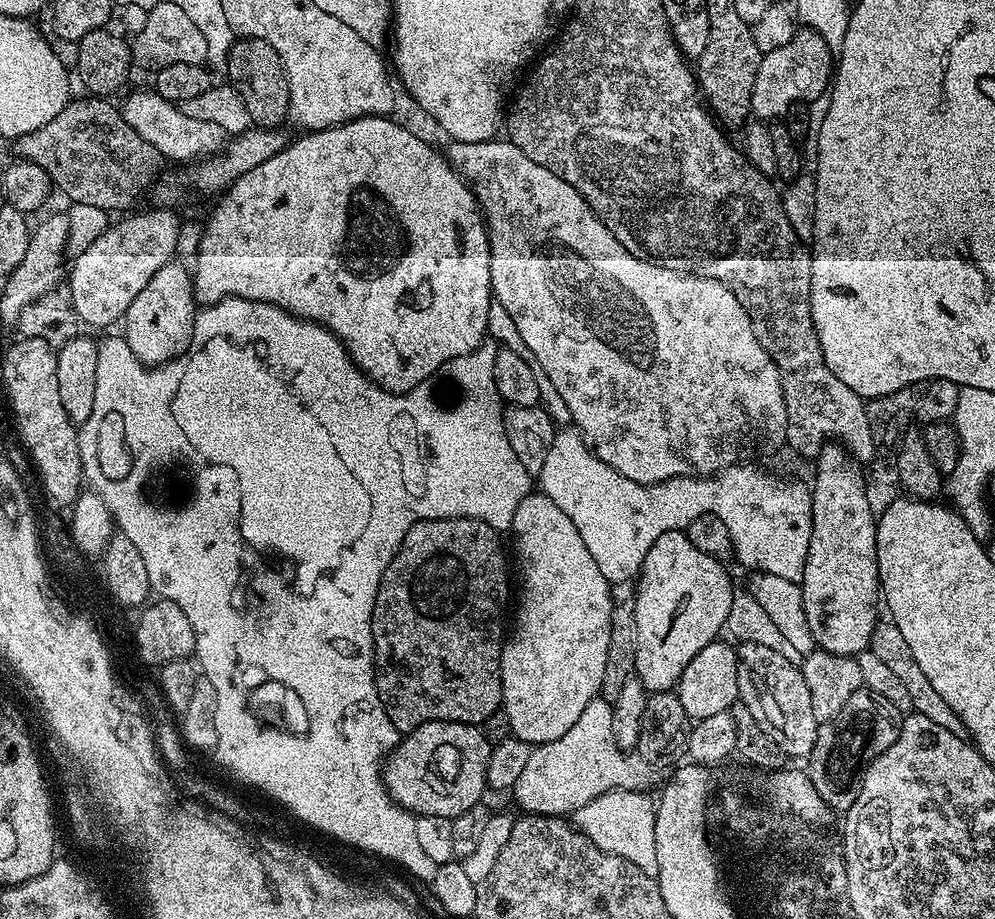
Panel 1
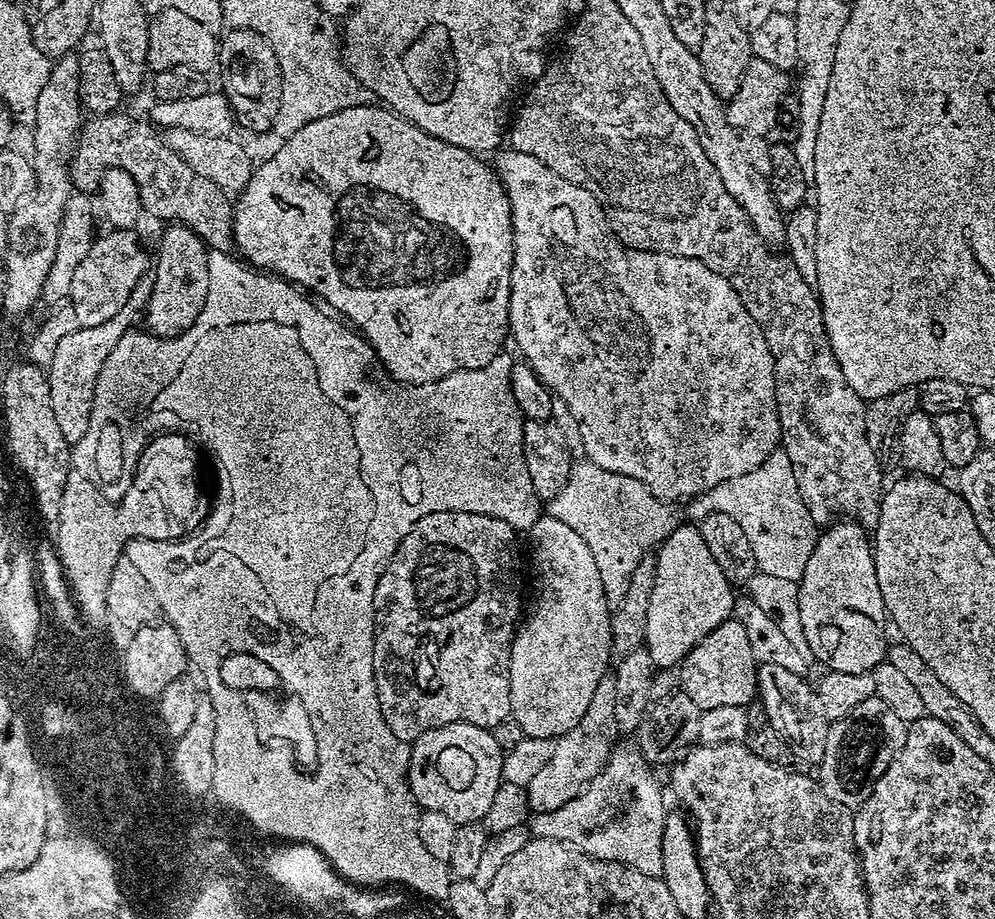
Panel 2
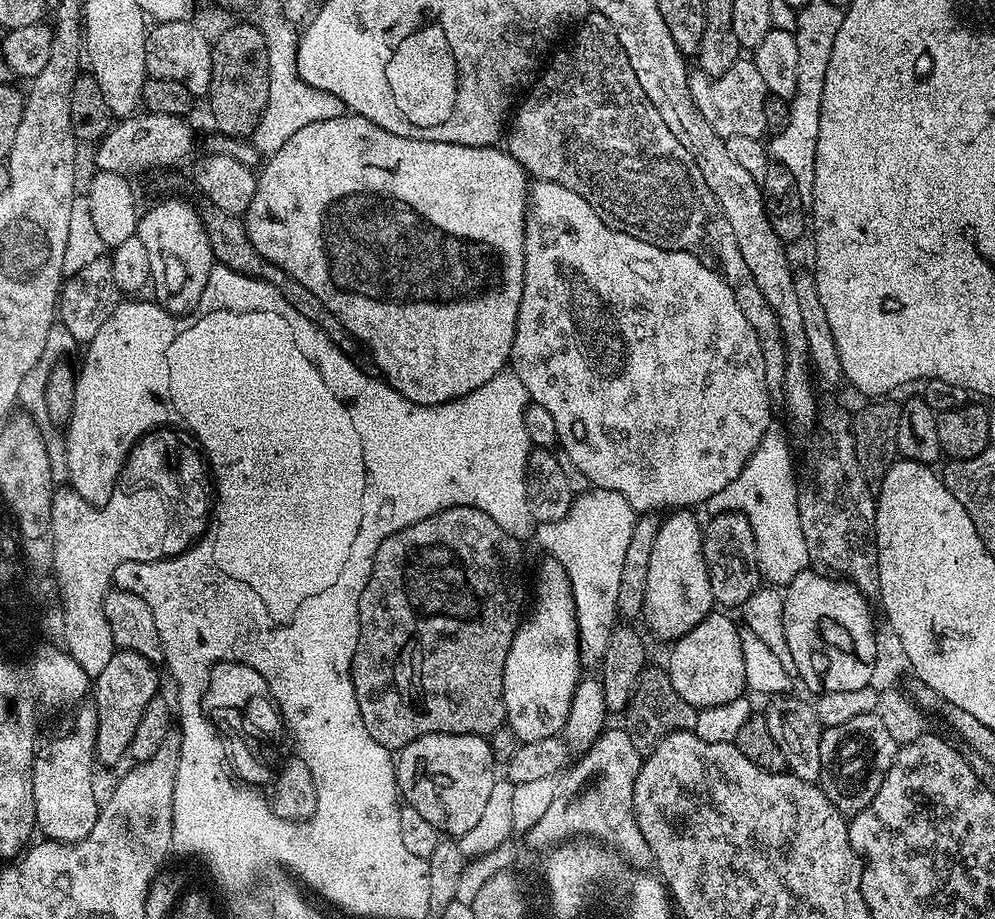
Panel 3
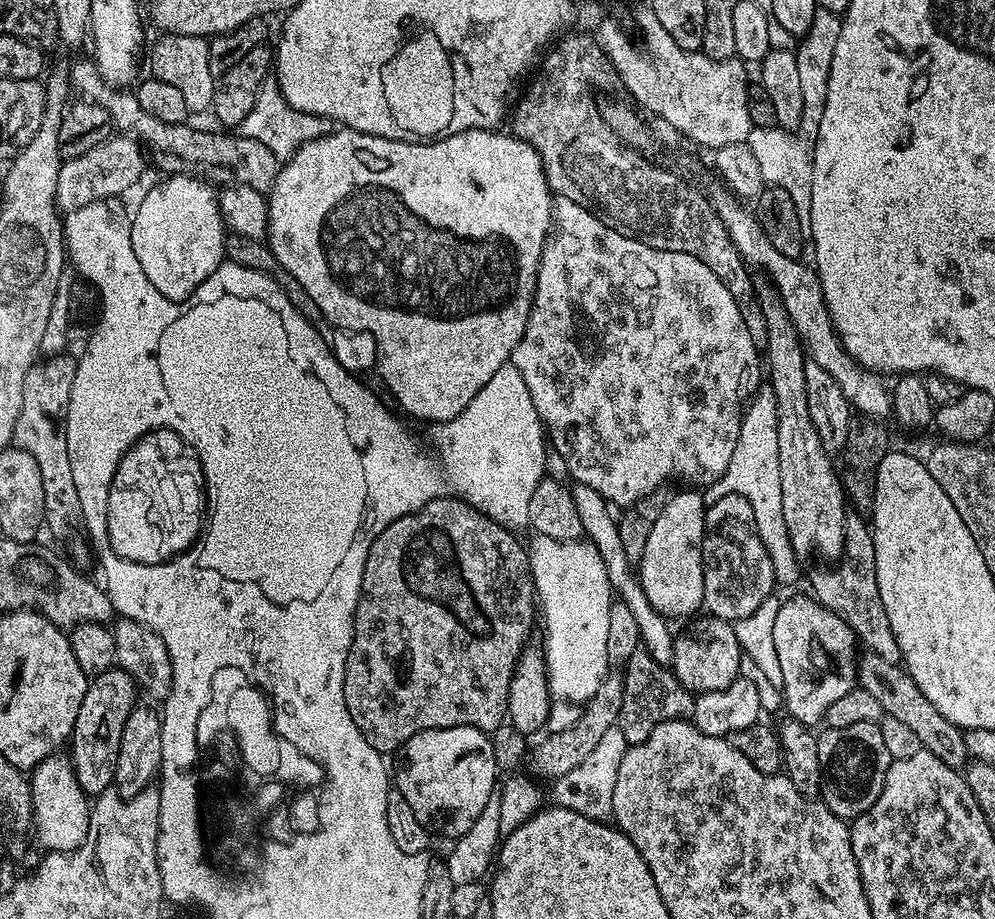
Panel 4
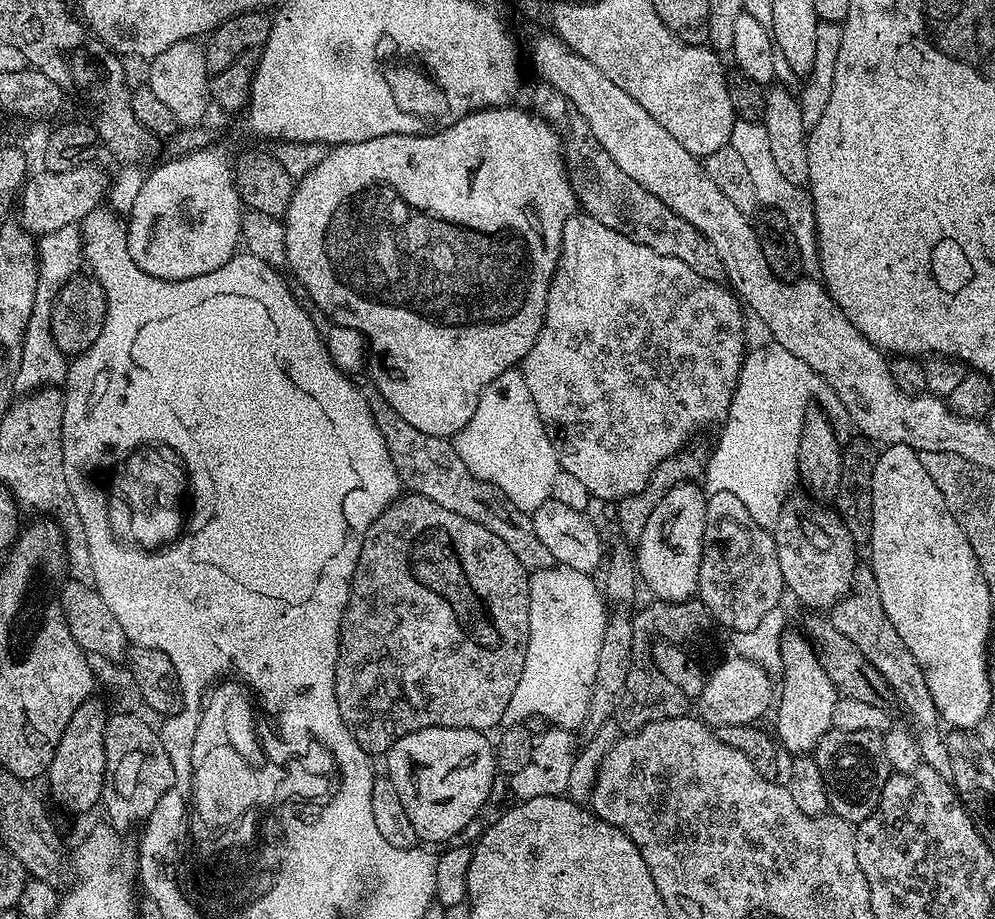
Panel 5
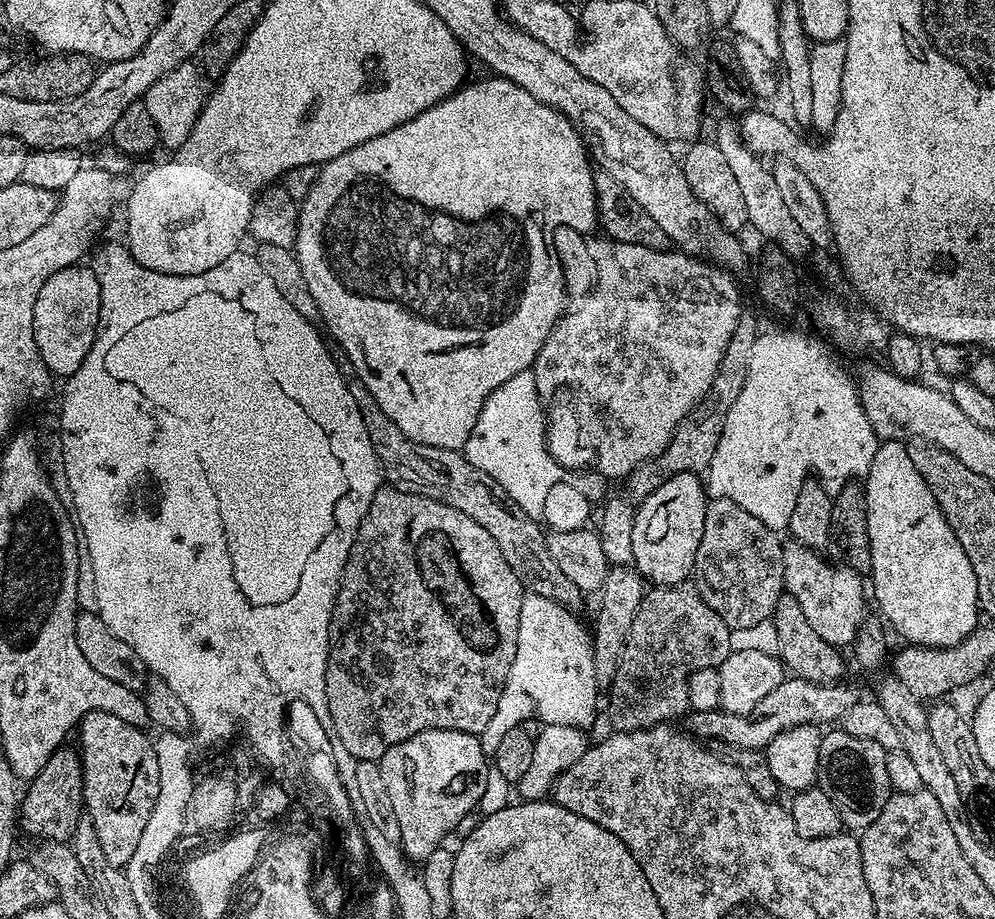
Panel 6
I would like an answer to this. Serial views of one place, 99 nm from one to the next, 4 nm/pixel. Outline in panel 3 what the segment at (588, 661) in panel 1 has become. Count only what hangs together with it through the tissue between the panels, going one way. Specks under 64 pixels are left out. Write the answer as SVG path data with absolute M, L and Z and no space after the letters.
M545 559L540 573L536 576L536 601L531 601L530 611L521 619L520 627L514 634L510 654L506 654L504 671L504 705L506 706L507 727L514 730L521 744L538 742L542 738L560 736L567 725L571 700L575 688L582 679L580 663L580 640L576 636L576 609L572 606L572 587L568 585L568 575L557 560Z

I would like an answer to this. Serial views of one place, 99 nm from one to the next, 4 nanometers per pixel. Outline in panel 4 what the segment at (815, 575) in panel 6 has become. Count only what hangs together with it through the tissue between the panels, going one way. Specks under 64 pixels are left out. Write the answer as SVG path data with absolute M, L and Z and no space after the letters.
M767 287L756 288L756 299L760 302L766 326L766 346L762 349L766 357L766 380L776 399L782 519L786 522L786 534L797 557L825 556L828 559L825 561L832 562L844 550L846 493L841 477L838 472L836 476L828 461L830 452L824 448L811 424L806 402L806 349L794 330L794 322L790 322L786 314L780 293L775 287Z

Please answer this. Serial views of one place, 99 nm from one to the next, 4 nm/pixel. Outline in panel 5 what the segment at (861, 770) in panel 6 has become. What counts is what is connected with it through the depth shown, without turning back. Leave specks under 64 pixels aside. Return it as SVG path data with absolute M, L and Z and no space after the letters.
M833 728L818 742L816 765L828 785L828 807L831 815L841 816L855 826L862 823L878 806L882 786L886 786L890 769L886 762L884 737L878 732L847 732Z

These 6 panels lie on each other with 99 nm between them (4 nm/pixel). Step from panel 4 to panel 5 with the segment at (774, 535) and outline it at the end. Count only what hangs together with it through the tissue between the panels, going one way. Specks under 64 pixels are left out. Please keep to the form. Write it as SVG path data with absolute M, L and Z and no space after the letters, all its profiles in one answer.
M768 342L765 348L756 348L747 353L744 365L740 367L740 377L730 402L728 417L719 425L720 437L716 440L716 449L711 449L708 467L702 477L705 493L729 492L742 498L746 510L750 510L750 518L766 529L776 527L776 520L784 509L786 495L784 488L792 488L798 484L797 460L799 458L799 440L802 438L804 417L810 411L812 399L822 389L822 381L802 358L794 358L790 350L779 348L775 342Z

